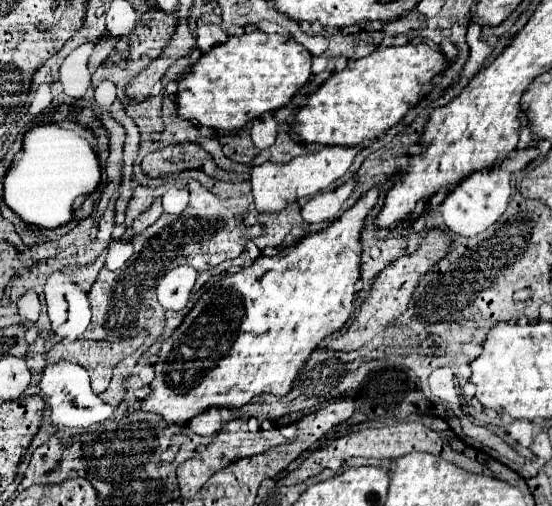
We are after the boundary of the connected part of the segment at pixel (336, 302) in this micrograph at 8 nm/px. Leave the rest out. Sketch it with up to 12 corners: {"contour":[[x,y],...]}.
{"contour":[[370,189],[212,283],[140,409],[288,395],[354,313]]}

